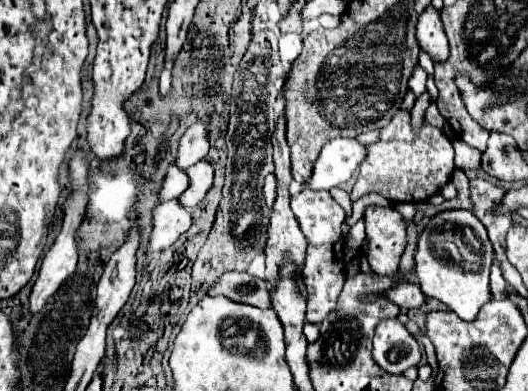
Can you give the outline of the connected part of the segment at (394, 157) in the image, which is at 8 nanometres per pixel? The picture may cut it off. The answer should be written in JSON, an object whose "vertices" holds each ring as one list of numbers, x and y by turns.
{"vertices":[[398,112,386,128,382,128,380,140,368,146,368,158,360,166,358,180,350,194,352,202,376,192,390,202,424,202,450,180,454,170,454,150,446,134,434,126,424,124,424,128,414,134,410,130,410,112]]}

